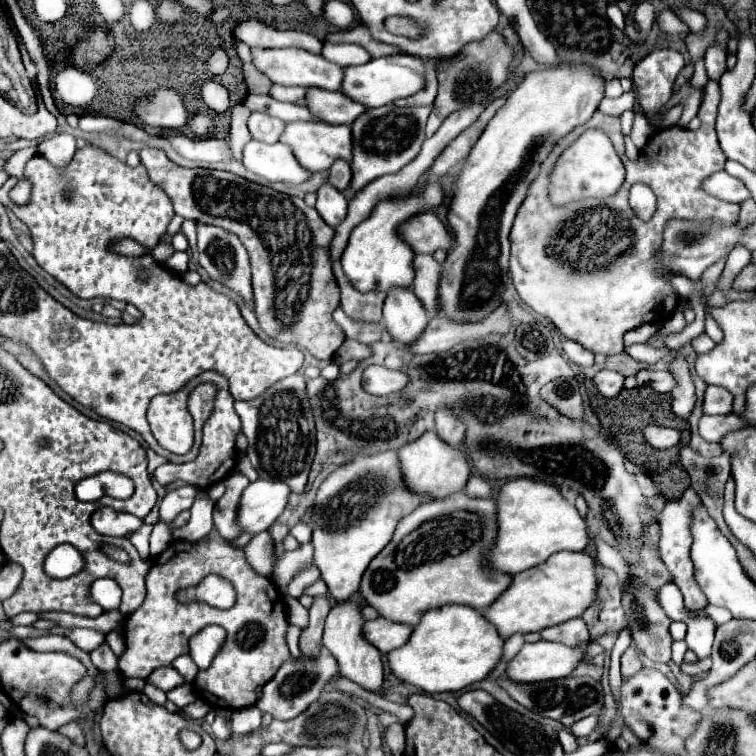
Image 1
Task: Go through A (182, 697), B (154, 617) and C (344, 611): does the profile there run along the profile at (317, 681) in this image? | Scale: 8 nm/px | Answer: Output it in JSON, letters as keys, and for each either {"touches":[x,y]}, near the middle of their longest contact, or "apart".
{"A":"apart","B":{"touches":[269,680]},"C":{"touches":[333,658]}}

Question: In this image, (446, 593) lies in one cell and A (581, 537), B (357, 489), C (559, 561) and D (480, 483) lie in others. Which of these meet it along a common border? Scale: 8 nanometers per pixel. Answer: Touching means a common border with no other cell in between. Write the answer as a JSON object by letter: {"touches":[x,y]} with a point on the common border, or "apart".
{"A":{"touches":[493,541]},"B":{"touches":[387,543]},"C":{"touches":[499,595]},"D":{"touches":[476,497]}}

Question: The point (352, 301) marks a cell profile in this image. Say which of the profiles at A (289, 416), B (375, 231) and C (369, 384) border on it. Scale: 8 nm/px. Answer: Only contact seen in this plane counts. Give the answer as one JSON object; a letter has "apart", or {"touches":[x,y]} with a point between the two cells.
{"A":"apart","B":{"touches":[353,285]},"C":"apart"}

